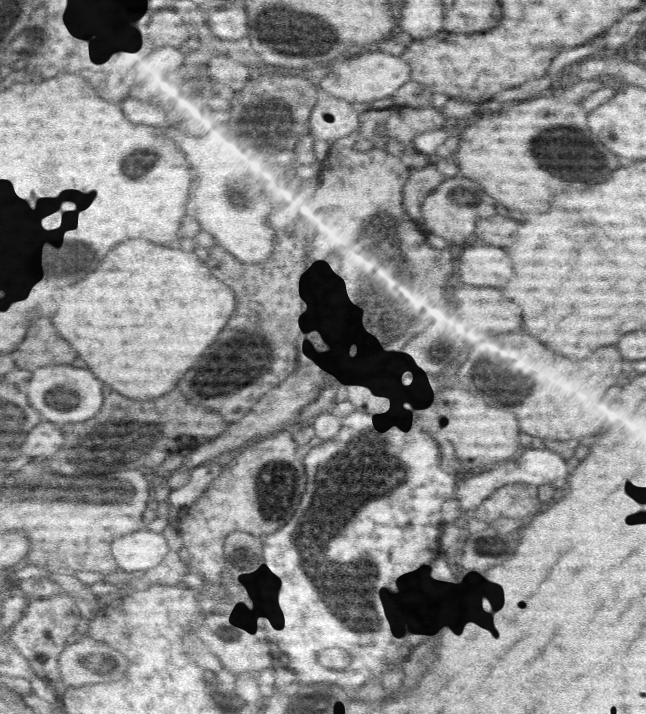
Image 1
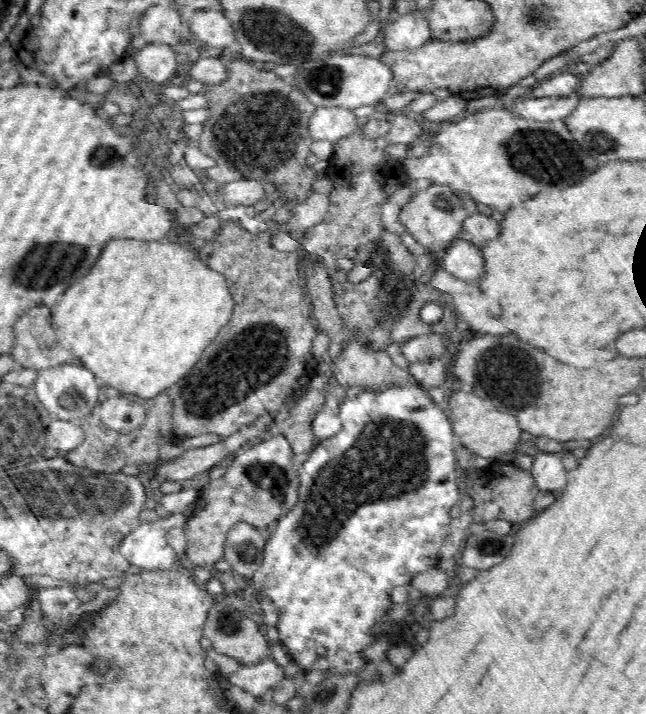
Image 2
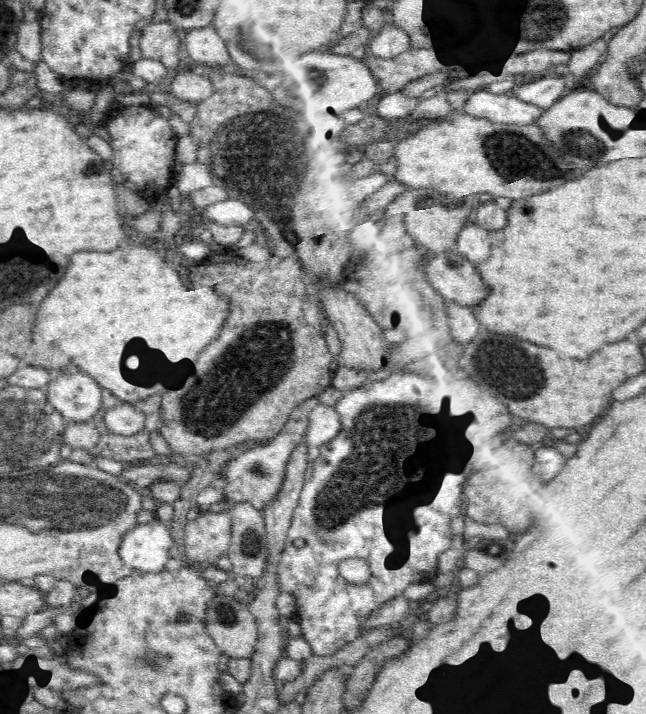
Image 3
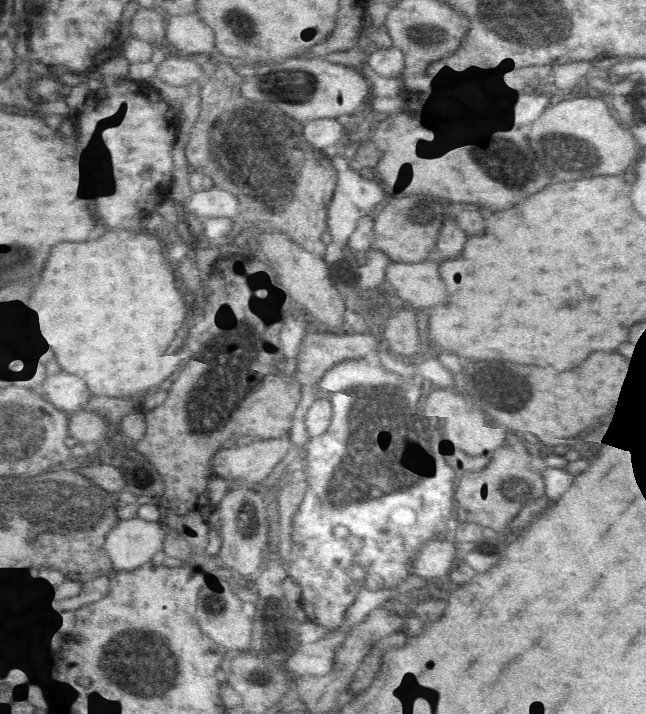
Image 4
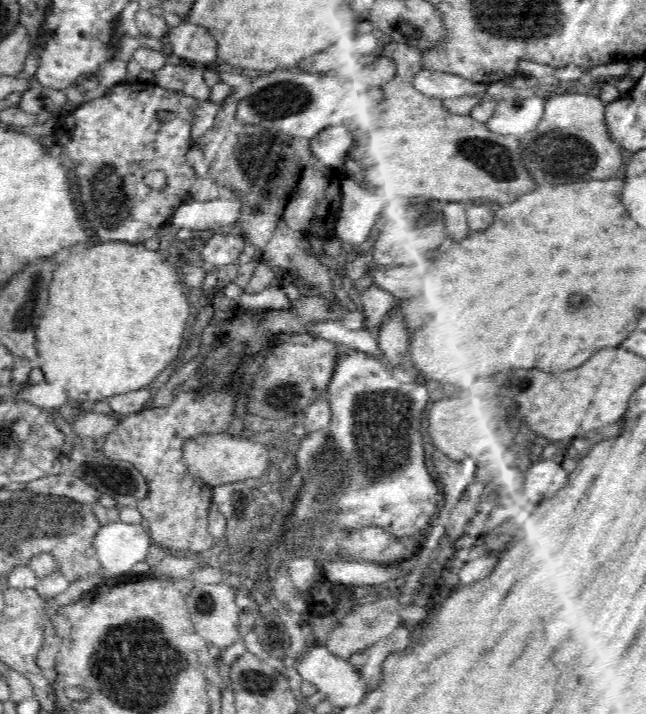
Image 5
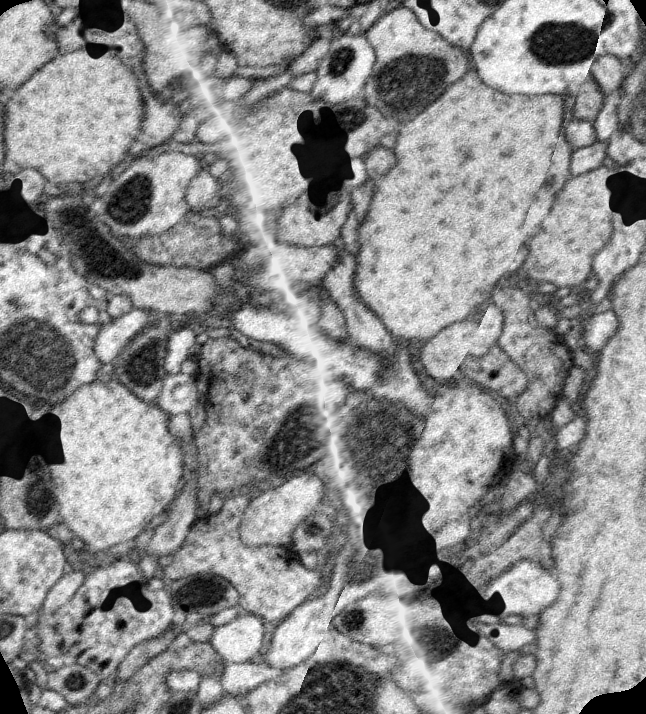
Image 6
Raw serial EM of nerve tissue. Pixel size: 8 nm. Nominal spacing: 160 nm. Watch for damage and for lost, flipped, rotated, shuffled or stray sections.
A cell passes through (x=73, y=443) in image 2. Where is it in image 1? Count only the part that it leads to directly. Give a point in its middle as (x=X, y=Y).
(x=46, y=439)

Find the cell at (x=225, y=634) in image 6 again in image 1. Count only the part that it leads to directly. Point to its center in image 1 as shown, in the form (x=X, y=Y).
(x=144, y=550)

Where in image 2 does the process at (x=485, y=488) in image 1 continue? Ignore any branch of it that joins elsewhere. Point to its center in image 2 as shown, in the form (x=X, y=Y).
(x=550, y=475)

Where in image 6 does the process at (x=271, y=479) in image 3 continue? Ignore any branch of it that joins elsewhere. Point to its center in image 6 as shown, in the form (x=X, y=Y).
(x=272, y=517)

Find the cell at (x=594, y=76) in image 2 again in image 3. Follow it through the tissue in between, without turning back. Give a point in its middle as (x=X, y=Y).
(x=612, y=80)

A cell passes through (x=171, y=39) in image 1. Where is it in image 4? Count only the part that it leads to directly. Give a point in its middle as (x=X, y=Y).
(x=147, y=25)

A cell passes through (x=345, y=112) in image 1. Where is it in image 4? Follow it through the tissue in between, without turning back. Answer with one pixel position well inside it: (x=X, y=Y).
(x=322, y=133)

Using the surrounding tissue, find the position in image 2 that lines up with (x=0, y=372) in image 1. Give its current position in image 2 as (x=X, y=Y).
(x=4, y=371)

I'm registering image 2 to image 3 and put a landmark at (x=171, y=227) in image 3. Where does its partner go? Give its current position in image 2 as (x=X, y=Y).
(x=187, y=218)

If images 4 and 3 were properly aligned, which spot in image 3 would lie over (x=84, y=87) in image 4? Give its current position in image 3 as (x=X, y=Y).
(x=88, y=101)

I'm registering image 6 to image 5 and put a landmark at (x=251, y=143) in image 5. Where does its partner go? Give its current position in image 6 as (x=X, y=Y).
(x=141, y=231)

